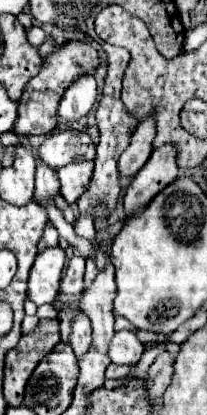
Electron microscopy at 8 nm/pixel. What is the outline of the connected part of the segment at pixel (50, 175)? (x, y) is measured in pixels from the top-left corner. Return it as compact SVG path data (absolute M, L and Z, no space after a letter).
M42 161L36 163L36 191L34 191L34 201L46 207L48 203L54 203L56 195L60 193L60 181L56 177L56 171L46 167Z

